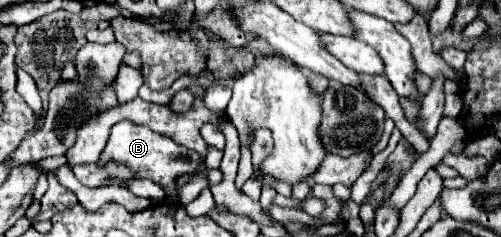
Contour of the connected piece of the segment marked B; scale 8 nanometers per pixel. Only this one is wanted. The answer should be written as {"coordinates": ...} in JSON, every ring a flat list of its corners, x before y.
{"coordinates":[[128,120,118,122,110,132,110,138,98,158,98,164,108,164,108,162,124,164,136,178,148,178,152,182,162,184,170,192,170,200,176,200,176,190,174,190,176,178,180,174,198,170,198,166,202,164,198,152,192,152,190,148,184,148,184,146,172,142,170,138,160,136,160,134,152,132,150,128,138,126]]}

